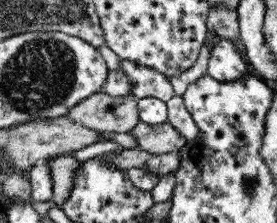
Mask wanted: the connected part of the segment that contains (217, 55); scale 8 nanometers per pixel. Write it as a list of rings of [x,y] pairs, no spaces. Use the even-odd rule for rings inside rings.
[[[221,40],[215,48],[208,64],[207,74],[217,81],[232,82],[243,78],[248,65],[230,40]]]

